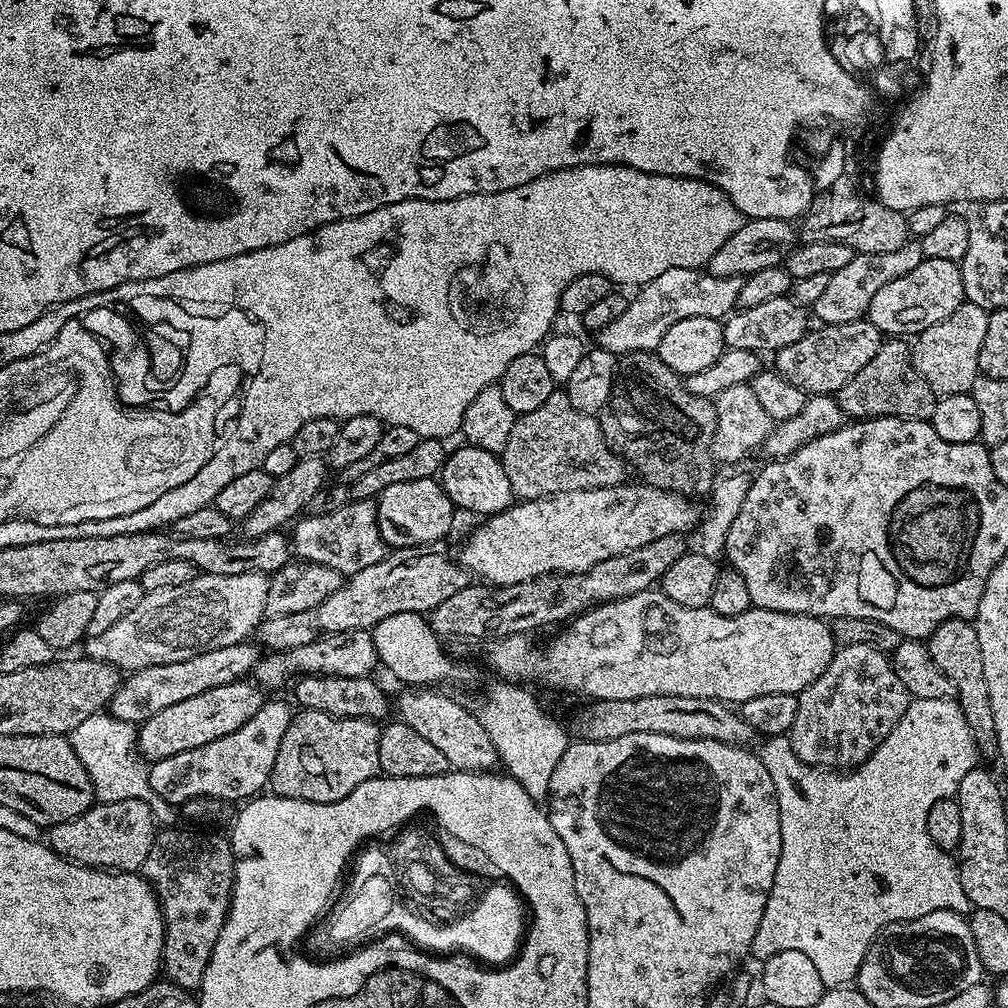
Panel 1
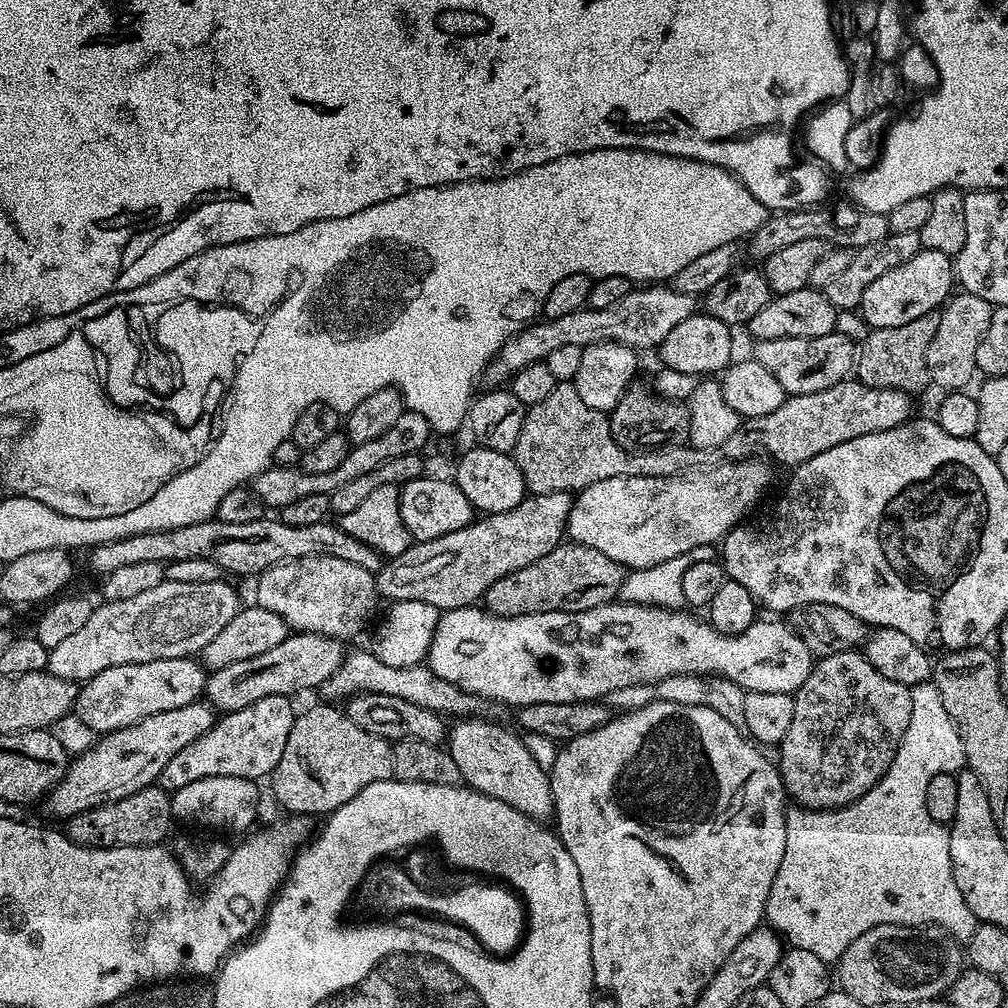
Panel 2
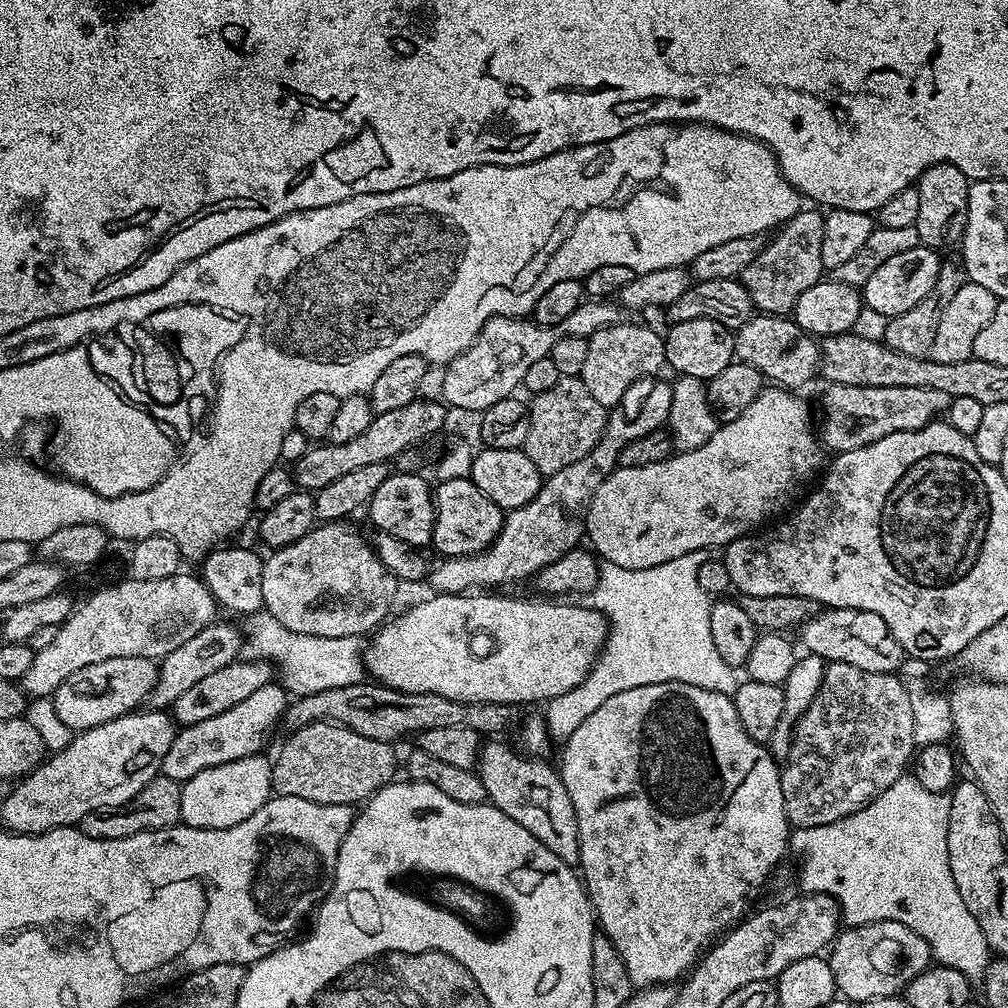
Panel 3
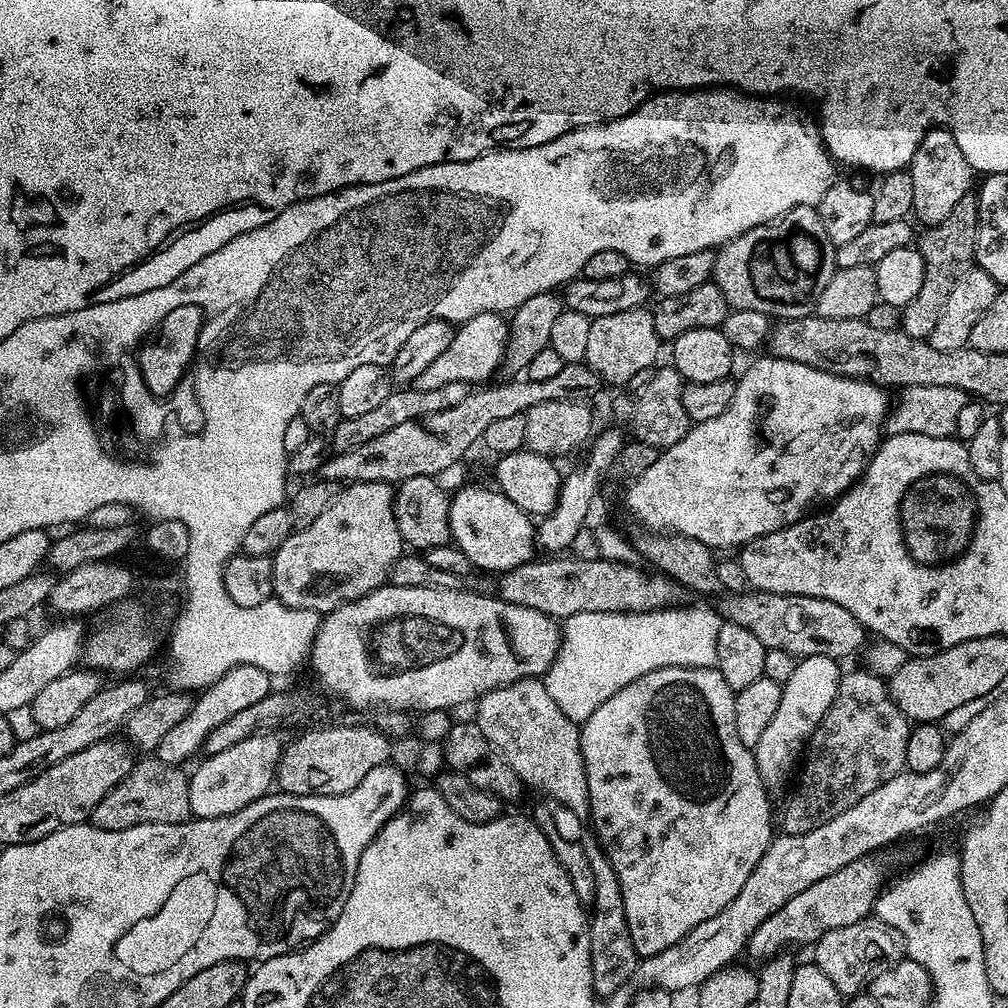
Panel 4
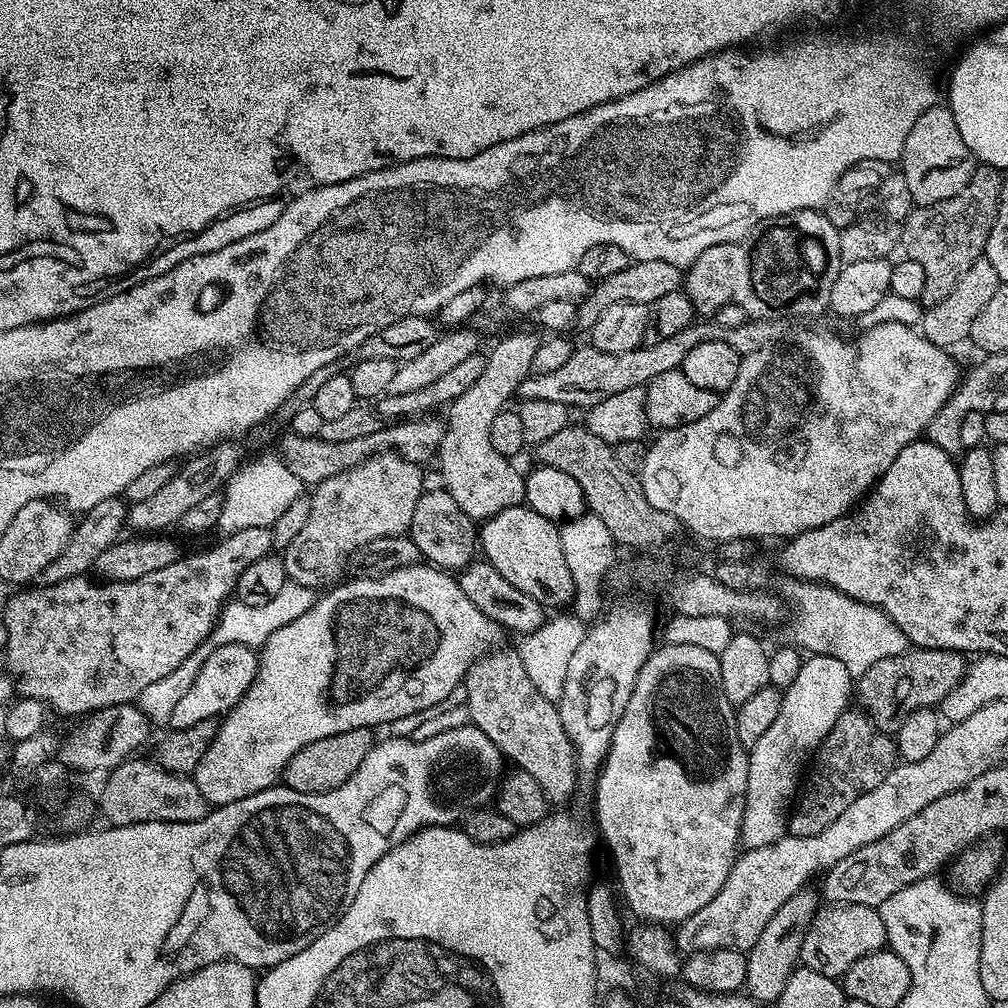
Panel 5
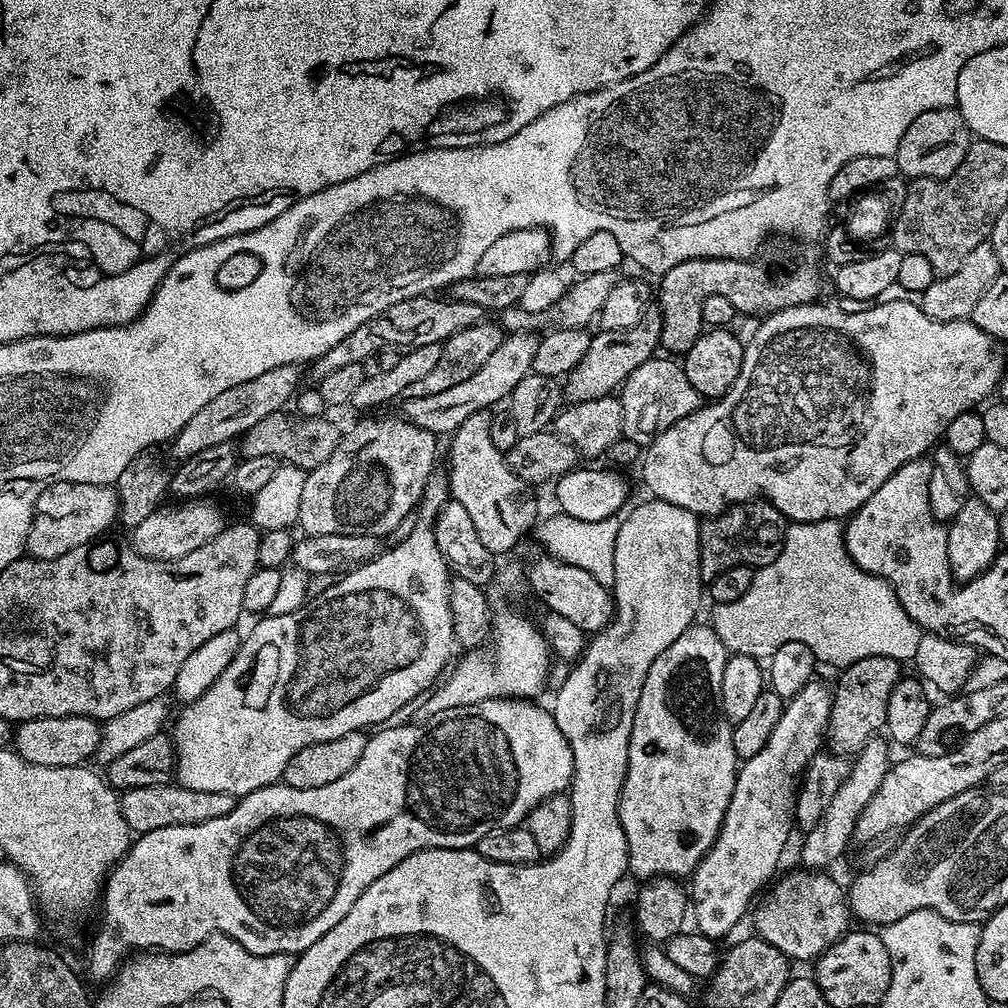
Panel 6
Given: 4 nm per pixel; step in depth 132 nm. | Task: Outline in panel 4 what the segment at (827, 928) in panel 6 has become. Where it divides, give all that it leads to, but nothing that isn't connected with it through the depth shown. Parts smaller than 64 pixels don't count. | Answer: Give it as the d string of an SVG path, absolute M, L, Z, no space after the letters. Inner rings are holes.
M875 918L859 920L854 926L842 926L842 930L830 930L814 945L814 962L834 982L841 996L847 998L863 993L876 975L899 960L905 959L906 945L904 936L898 934L886 922Z

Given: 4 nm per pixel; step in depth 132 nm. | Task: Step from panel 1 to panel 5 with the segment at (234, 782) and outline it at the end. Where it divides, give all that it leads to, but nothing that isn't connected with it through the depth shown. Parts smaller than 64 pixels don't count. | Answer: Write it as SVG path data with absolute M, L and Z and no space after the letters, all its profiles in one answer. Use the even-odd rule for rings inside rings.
M218 644L205 655L202 666L191 684L190 690L178 701L178 706L170 714L167 727L186 730L186 726L195 726L198 722L215 720L232 711L242 694L250 690L260 668L257 649L241 644Z

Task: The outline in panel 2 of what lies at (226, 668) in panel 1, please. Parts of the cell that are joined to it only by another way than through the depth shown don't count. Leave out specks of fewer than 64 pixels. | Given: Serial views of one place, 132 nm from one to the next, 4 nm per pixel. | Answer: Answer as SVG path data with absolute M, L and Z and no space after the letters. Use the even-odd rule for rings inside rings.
M191 656L110 666L110 670L102 670L79 685L74 713L95 734L113 732L142 718L150 718L150 714L197 703L204 696L207 680L208 672L203 663Z

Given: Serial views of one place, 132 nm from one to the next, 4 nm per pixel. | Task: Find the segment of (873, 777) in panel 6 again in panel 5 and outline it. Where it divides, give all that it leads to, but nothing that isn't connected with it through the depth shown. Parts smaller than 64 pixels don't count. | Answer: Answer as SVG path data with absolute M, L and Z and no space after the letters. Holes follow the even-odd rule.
M805 886L798 890L798 894L794 894L794 898L786 898L786 902L778 906L774 918L770 918L762 934L758 934L758 942L754 942L754 946L747 949L748 961L744 983L747 995L762 1001L765 1006L775 1005L779 1001L782 990L786 990L790 974L800 964L802 942L806 942L806 934L821 904L817 889L815 892L812 886Z

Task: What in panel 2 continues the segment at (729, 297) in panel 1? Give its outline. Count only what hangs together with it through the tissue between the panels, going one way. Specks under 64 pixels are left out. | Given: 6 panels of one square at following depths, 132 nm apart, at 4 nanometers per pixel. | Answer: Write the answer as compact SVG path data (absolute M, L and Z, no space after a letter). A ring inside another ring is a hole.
M640 286L626 294L622 302L614 302L614 306L585 306L574 314L562 314L562 318L544 318L529 324L500 347L500 352L488 364L483 379L489 380L489 385L492 386L503 385L518 370L547 361L548 356L554 354L554 350L559 350L561 346L584 348L588 344L598 342L618 342L637 350L656 350L666 338L666 334L670 334L670 330L674 330L678 322L686 322L686 318L690 318L697 308L697 297L682 294L671 286Z

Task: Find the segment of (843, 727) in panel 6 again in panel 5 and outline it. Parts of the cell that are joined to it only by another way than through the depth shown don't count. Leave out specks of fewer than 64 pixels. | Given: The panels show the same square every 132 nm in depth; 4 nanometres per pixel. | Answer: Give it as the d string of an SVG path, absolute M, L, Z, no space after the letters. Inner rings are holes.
M909 647L907 652L894 658L874 662L866 674L858 677L859 707L884 732L895 734L910 713L919 708L935 709L964 676L966 656L941 648Z

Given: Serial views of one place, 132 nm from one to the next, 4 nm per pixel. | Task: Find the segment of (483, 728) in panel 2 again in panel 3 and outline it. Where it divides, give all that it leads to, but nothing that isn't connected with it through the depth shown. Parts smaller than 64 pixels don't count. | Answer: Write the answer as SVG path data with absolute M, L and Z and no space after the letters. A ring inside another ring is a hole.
M492 738L481 747L478 771L482 786L486 786L487 803L494 805L502 814L514 818L518 826L526 826L542 846L554 850L562 862L573 866L580 862L580 839L578 838L578 818L574 814L574 802L566 794L559 771L547 764L544 758L511 748L503 744L503 739Z

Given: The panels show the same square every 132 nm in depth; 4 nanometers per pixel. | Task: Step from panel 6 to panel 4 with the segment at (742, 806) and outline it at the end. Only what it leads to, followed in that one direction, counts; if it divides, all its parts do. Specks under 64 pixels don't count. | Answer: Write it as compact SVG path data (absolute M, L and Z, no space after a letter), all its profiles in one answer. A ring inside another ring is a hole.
M805 656L797 659L794 674L790 674L790 678L786 678L783 684L782 702L778 706L778 711L774 713L774 718L754 749L758 774L765 788L775 790L782 787L788 779L793 779L794 769L805 751L809 738L822 722L826 710L830 710L834 694L838 694L842 675L840 667L837 661L831 660L828 656Z

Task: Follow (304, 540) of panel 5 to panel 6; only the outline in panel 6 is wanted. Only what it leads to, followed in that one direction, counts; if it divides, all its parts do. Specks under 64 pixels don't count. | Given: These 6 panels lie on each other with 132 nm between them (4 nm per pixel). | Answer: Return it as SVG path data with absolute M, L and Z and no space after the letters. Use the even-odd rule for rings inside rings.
M384 414L373 415L376 416L373 420L360 420L349 432L345 431L334 454L330 454L322 466L311 469L305 475L298 521L298 528L301 528L300 532L305 537L340 534L384 538L387 532L394 531L408 515L408 519L413 515L422 498L422 490L437 467L438 437L430 430L414 426L403 415L380 415Z

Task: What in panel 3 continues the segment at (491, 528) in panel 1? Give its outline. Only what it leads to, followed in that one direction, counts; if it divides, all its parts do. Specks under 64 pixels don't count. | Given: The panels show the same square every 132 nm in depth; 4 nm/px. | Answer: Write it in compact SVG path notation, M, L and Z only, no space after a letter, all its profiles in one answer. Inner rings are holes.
M766 386L758 394L758 398L754 398L754 402L750 402L750 406L746 406L746 410L742 410L742 414L738 414L738 418L723 421L717 427L716 433L710 438L710 442L706 442L706 446L698 446L698 450L690 450L689 452L676 452L671 456L667 456L662 462L654 462L650 466L642 466L641 468L617 467L615 472L612 472L604 479L602 486L598 486L598 490L594 494L594 498L588 507L588 513L586 514L584 531L586 533L587 543L590 542L593 544L588 543L594 549L595 555L601 561L609 560L618 566L625 567L626 570L641 570L646 567L661 565L662 562L668 562L670 559L679 558L688 551L702 550L703 548L723 549L724 545L734 542L739 536L749 535L753 530L767 525L769 523L767 520L771 516L777 515L776 517L779 517L781 515L779 512L800 491L802 491L801 493L805 491L804 483L812 475L815 477L818 469L821 467L820 452L822 453L822 444L818 439L818 432L814 427L814 420L812 424L812 412L808 409L807 402L800 396L803 395L786 388Z

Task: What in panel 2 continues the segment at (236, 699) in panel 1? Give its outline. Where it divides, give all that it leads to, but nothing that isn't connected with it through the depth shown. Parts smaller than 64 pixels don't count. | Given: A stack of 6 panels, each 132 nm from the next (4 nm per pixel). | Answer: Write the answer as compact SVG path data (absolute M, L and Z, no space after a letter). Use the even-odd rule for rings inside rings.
M197 702L178 706L178 710L162 710L162 714L150 714L150 718L103 733L69 763L63 778L43 797L42 805L54 819L66 822L86 810L130 798L130 794L138 794L138 790L151 788L159 781L162 766L166 766L178 750L186 750L194 738L202 738L217 719L211 704Z

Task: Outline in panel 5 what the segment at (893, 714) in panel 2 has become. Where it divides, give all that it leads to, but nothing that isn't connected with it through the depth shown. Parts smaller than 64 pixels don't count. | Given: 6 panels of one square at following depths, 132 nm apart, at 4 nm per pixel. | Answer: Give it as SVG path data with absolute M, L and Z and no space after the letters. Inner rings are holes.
M846 710L840 715L830 734L826 734L814 753L816 769L807 773L802 791L788 818L788 832L793 836L822 834L822 830L826 830L826 826L830 826L834 818L846 811L850 802L874 790L874 786L878 786L878 782L882 782L882 778L886 778L886 774L890 774L890 770L898 763L895 739L880 729L868 717L867 712L852 711Z

